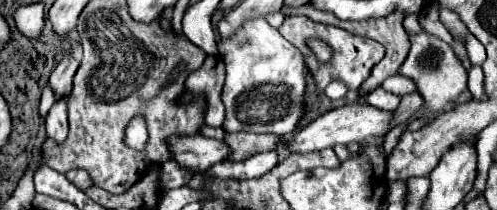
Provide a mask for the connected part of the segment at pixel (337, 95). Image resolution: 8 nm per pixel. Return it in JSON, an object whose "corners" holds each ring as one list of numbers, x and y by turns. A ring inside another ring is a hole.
{"corners":[[333,81,333,83,325,89,325,95,327,95,329,99,341,99,345,93,347,93,347,87,345,87,345,83,341,83,341,81]]}

